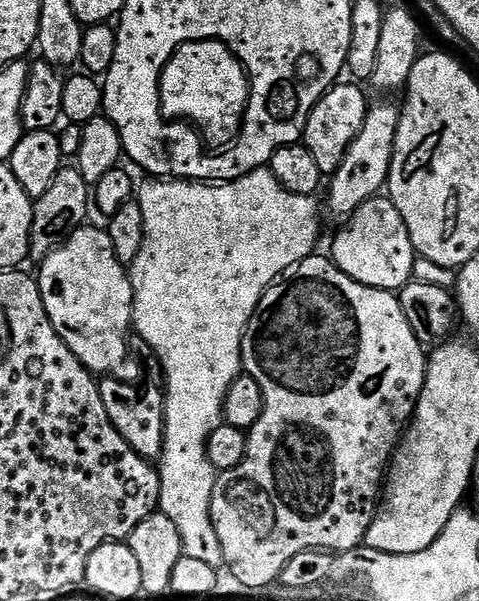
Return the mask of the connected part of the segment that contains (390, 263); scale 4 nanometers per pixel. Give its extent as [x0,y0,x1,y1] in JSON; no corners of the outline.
[331,196,417,292]

